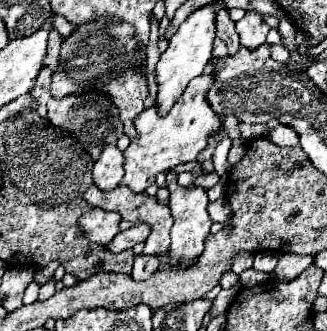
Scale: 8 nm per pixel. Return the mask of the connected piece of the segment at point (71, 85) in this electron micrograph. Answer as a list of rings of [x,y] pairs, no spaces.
[[[98,18],[98,22],[74,26],[72,34],[62,40],[60,64],[52,72],[54,98],[80,92],[104,92],[120,112],[124,134],[134,138],[134,118],[144,110],[144,100],[148,96],[144,72],[134,70],[134,58],[138,58],[136,44],[134,28],[126,26],[126,22],[118,22],[118,18]]]

